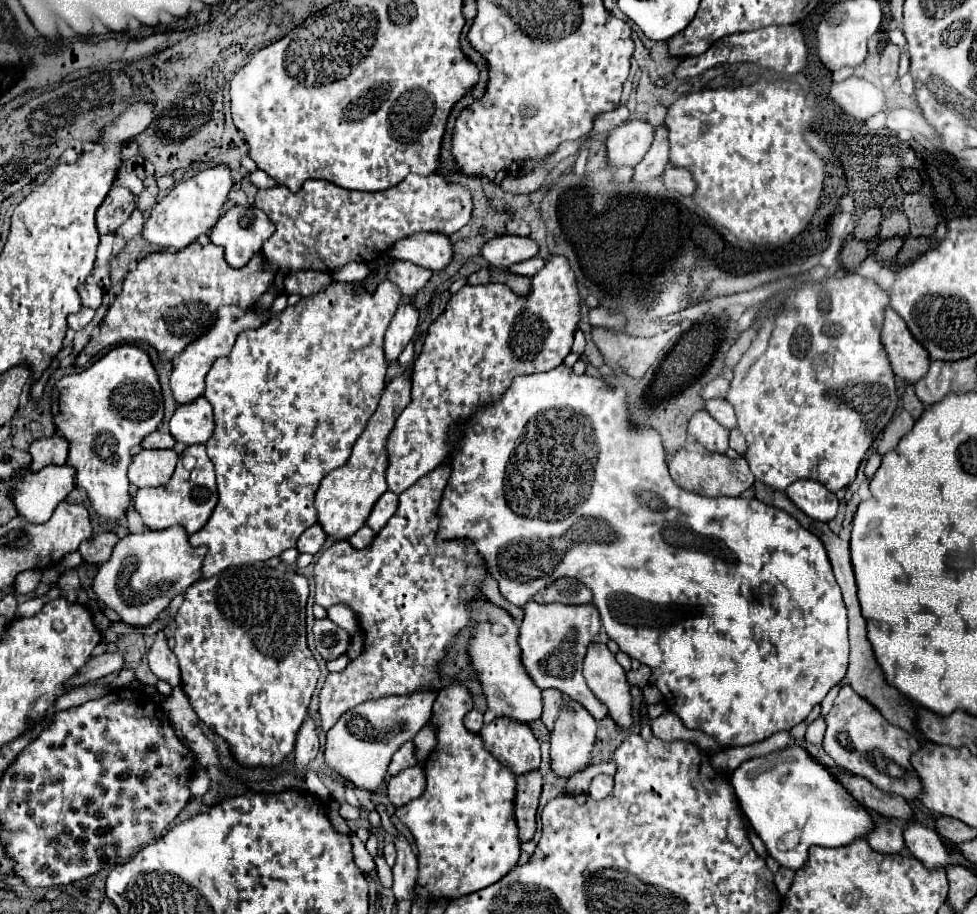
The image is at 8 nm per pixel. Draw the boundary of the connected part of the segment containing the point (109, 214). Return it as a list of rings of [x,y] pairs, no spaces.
[[[112,187],[104,203],[96,211],[96,225],[100,233],[116,233],[120,225],[132,215],[136,207],[134,195],[124,187]]]

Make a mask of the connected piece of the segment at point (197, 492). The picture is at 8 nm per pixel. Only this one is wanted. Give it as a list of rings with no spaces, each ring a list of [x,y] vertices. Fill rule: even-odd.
[[[190,445],[180,455],[176,471],[166,485],[152,489],[138,489],[134,499],[134,509],[142,515],[144,525],[148,529],[160,531],[172,525],[180,525],[184,527],[184,531],[188,531],[188,535],[194,535],[206,525],[216,503],[218,503],[216,473],[210,457],[206,455],[206,445]]]

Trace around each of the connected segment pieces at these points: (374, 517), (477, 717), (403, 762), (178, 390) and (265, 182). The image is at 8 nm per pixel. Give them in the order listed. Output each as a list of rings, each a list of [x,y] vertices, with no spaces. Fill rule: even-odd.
[[[386,491],[386,493],[376,501],[376,505],[374,505],[374,509],[372,509],[372,513],[370,513],[366,525],[372,527],[374,533],[378,533],[378,531],[388,523],[388,519],[394,515],[396,507],[398,507],[398,495],[394,495],[392,491]]]
[[[472,709],[470,713],[466,713],[464,715],[464,725],[466,725],[466,729],[468,731],[472,731],[472,733],[480,733],[480,729],[482,729],[482,713],[478,711],[478,709]]]
[[[410,741],[410,743],[404,743],[404,745],[398,749],[398,753],[394,753],[388,771],[390,771],[390,775],[398,775],[398,773],[404,771],[406,767],[414,767],[414,765],[422,765],[422,763],[424,763],[424,761],[418,761],[418,759],[416,759],[414,741]]]
[[[220,307],[214,327],[206,335],[202,335],[198,341],[190,343],[186,347],[186,351],[182,351],[182,355],[178,355],[174,359],[174,371],[172,371],[172,377],[170,377],[170,387],[172,387],[176,403],[178,405],[188,405],[194,399],[198,399],[204,393],[204,377],[206,377],[206,373],[210,371],[210,367],[214,365],[214,361],[218,357],[228,355],[232,351],[238,333],[242,333],[246,329],[256,329],[262,323],[266,323],[268,319],[270,319],[270,313],[258,315],[254,309],[252,311],[242,311],[238,307]]]
[[[256,169],[254,173],[250,173],[250,179],[252,179],[252,183],[258,187],[258,189],[270,189],[270,187],[276,187],[278,183],[276,183],[276,179],[270,179],[264,171],[260,171],[260,169]]]

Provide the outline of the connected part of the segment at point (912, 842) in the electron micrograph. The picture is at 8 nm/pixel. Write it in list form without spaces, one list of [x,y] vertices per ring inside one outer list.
[[[910,823],[904,831],[904,841],[908,851],[928,869],[946,869],[952,863],[942,837],[934,829]]]

